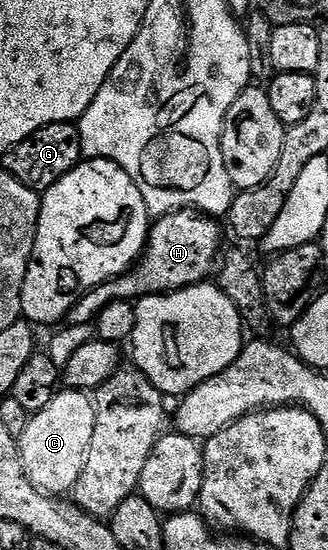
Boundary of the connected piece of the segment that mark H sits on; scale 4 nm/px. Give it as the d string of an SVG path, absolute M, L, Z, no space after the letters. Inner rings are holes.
M193 209L175 210L158 219L150 227L147 244L139 261L120 278L102 282L90 290L71 310L70 325L91 326L102 310L122 298L138 300L150 294L169 294L172 290L200 285L206 279L203 277L216 269L221 254L219 245L223 242L223 230L215 222L218 221L212 215Z

